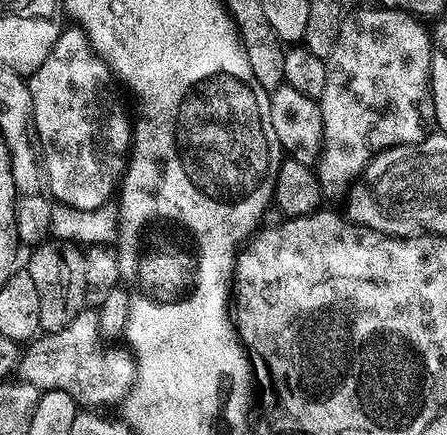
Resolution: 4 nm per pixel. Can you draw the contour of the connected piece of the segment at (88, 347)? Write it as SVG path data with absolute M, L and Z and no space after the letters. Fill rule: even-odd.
M84 309L77 317L73 317L73 321L69 321L69 325L65 325L65 329L60 331L48 331L40 334L22 352L17 368L17 375L22 382L33 385L38 391L60 391L61 393L69 393L69 397L73 397L76 404L85 406L87 409L107 409L110 403L118 404L127 398L131 386L135 383L135 360L130 350L124 349L119 345L104 345L99 333L99 316L94 310Z

